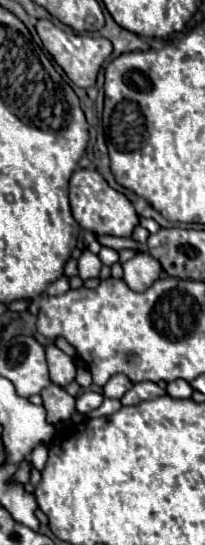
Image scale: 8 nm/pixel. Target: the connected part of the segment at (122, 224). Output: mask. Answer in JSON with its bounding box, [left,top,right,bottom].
[70,169,138,237]

